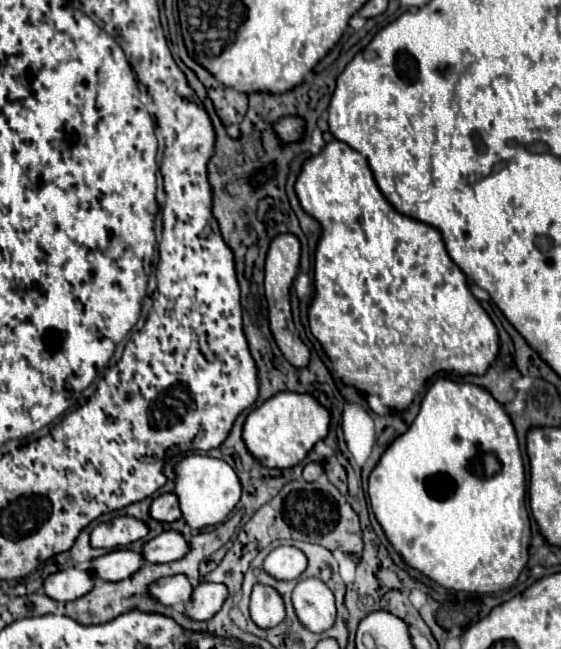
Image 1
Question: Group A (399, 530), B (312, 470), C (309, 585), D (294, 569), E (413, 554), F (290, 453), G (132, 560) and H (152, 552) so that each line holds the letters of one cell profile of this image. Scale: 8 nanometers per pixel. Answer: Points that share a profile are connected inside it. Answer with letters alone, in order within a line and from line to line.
A E
B
C
D
F
G
H

